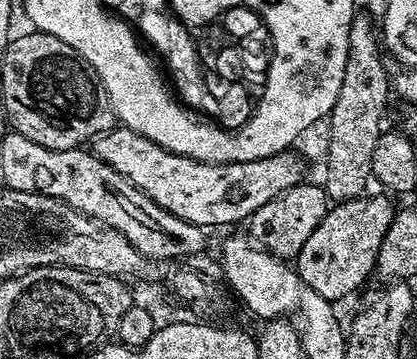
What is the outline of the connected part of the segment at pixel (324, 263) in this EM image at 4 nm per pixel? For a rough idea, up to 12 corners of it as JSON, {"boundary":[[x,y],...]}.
{"boundary":[[387,194],[329,206],[294,270],[318,297],[376,270],[397,208]]}

